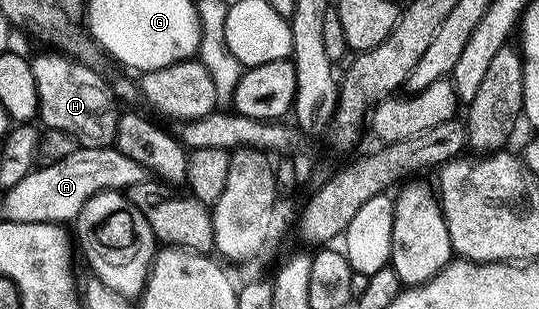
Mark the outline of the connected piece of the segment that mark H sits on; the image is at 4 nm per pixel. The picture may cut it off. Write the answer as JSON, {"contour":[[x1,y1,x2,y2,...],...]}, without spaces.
{"contour":[[62,53,47,54,51,55,39,55,31,59,33,77,37,81,42,126,47,131,60,131,77,137,80,148,115,147,121,104,115,98,110,82]]}

